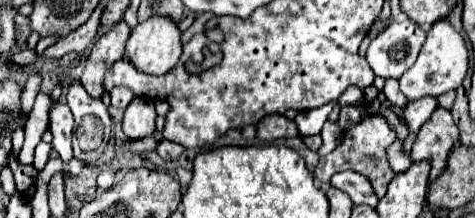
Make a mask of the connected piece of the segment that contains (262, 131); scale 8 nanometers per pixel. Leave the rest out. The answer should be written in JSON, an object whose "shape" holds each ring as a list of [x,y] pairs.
{"shape":[[[266,115],[258,125],[256,125],[256,137],[264,143],[272,143],[276,139],[286,139],[286,137],[296,137],[298,129],[294,121],[288,121],[284,115]]]}

